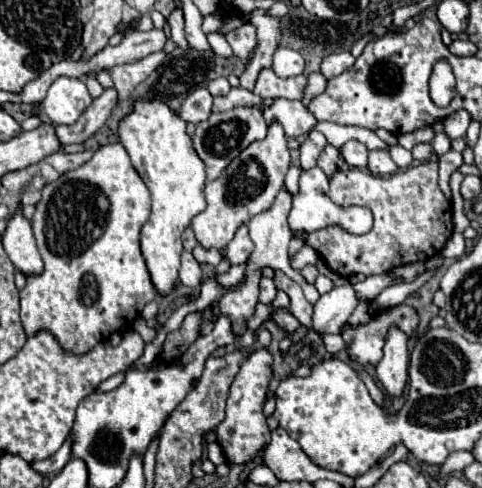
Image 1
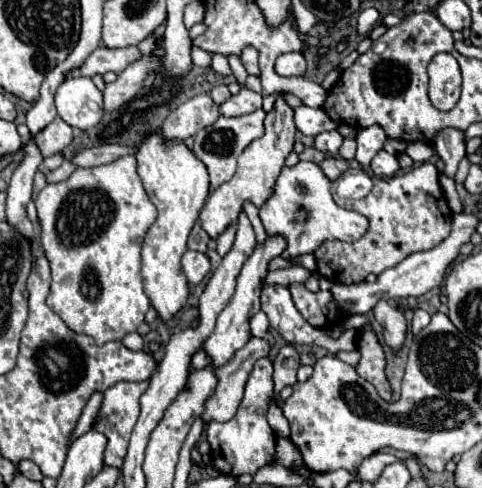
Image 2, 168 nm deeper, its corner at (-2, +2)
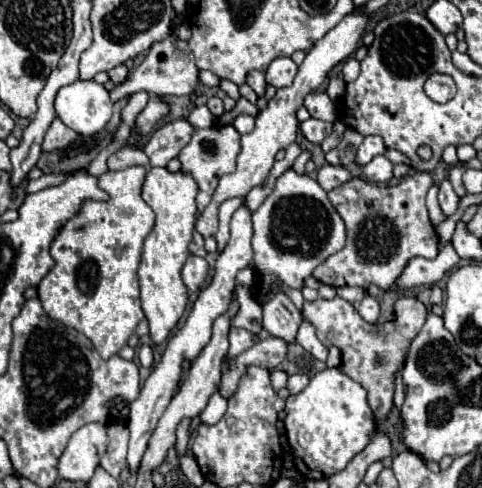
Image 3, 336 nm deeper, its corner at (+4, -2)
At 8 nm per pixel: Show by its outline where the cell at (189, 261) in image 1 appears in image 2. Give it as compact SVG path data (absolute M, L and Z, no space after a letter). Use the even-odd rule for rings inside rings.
M186 250L186 254L182 256L182 270L188 278L188 284L200 284L210 272L210 260L202 252Z

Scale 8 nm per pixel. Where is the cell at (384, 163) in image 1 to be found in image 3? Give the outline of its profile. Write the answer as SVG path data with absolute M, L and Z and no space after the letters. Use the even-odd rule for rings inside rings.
M376 156L372 162L362 166L362 172L366 180L386 184L392 178L392 162L386 156Z

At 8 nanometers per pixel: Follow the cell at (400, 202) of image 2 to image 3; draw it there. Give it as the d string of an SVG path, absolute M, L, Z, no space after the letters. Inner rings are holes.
M412 172L396 186L372 184L354 178L348 184L330 190L328 198L346 224L346 244L340 252L320 264L312 276L332 288L358 286L366 290L370 284L376 284L378 288L388 290L402 274L408 260L416 256L438 256L438 236L426 210L426 192L430 186L432 176L428 172ZM346 188L352 188L356 198L348 198L344 194Z

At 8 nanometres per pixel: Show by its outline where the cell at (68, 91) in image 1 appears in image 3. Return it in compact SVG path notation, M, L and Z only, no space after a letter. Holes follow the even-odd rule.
M76 80L56 94L58 118L82 136L100 132L112 116L112 106L108 90L94 80Z

